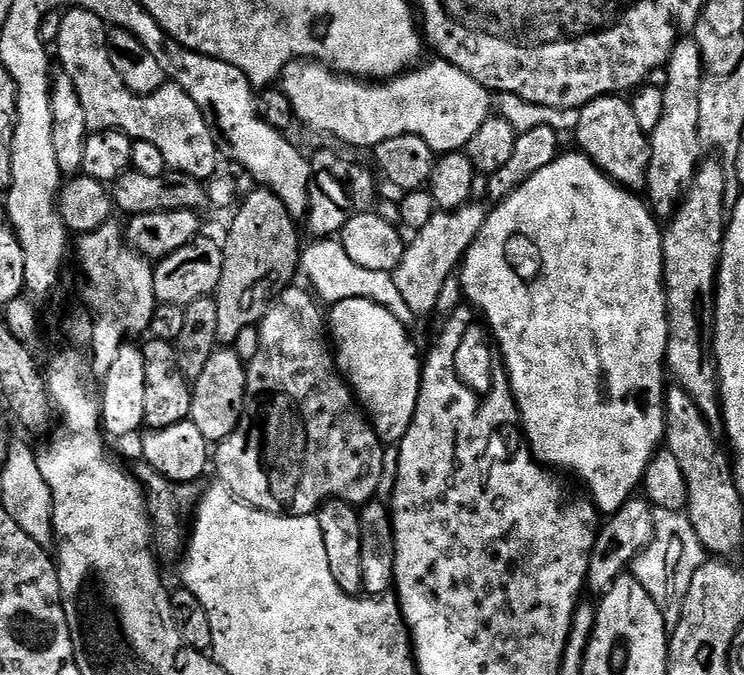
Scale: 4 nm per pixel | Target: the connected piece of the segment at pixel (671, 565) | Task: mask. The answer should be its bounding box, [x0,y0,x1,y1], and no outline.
[634,508,706,630]

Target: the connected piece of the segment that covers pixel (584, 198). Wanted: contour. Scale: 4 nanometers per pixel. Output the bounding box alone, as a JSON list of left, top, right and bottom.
[458,150,668,514]

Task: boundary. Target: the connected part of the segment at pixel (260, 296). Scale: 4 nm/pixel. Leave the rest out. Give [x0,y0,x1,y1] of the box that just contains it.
[214,186,302,346]

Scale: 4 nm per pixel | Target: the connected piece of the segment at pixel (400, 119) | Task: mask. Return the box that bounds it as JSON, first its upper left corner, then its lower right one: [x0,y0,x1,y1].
[278,58,493,154]

